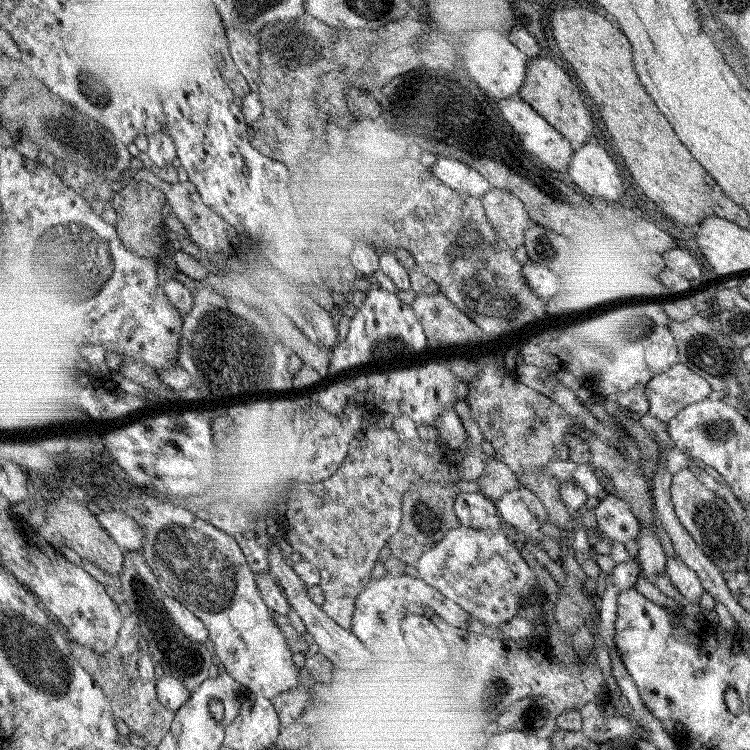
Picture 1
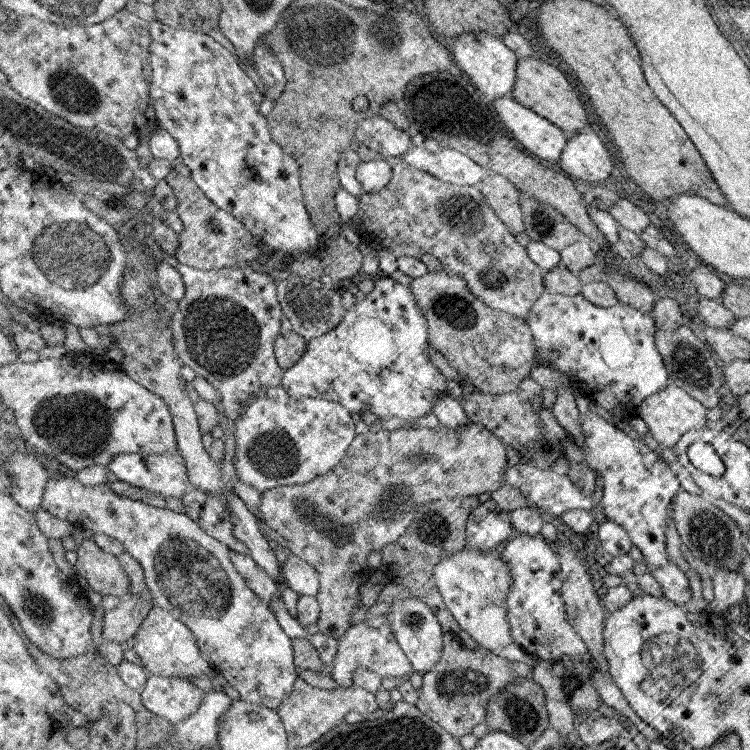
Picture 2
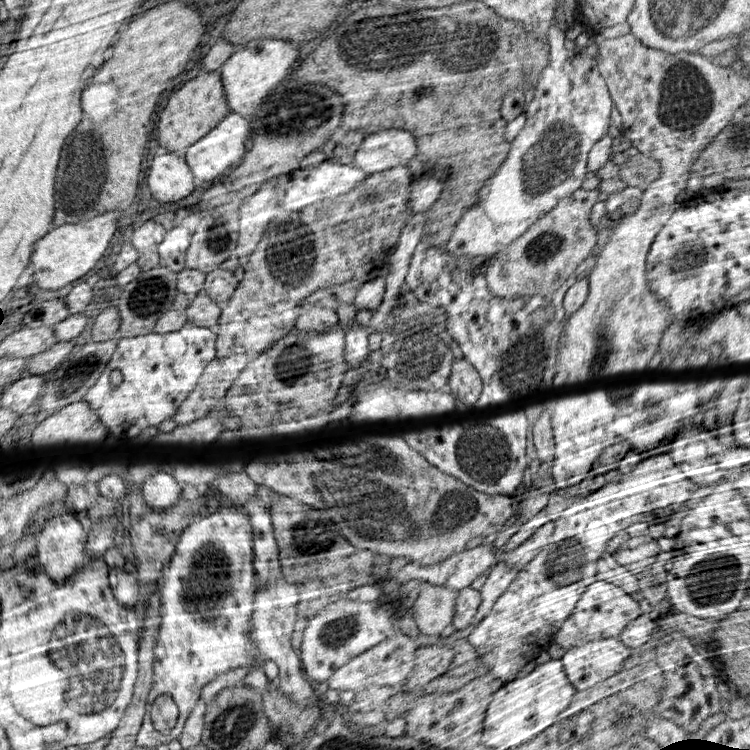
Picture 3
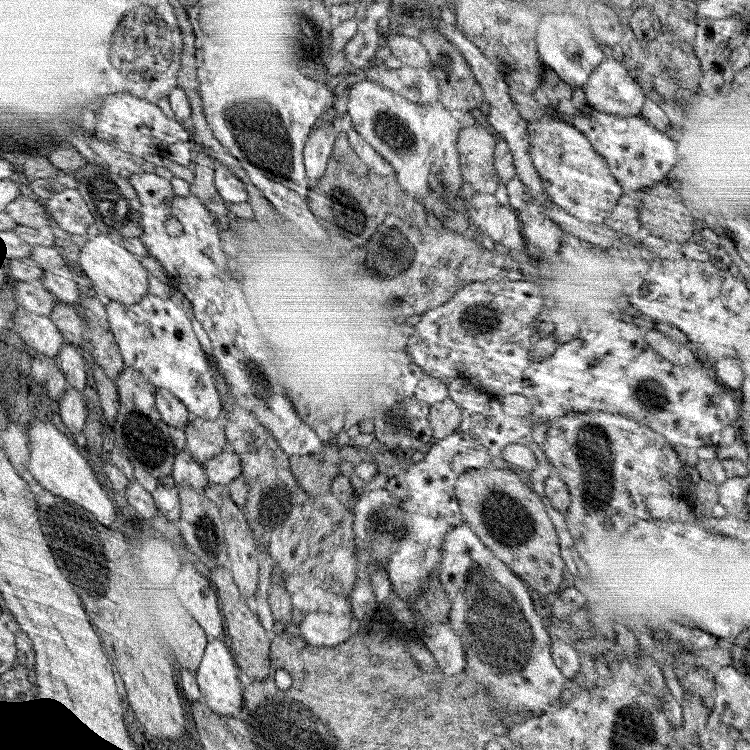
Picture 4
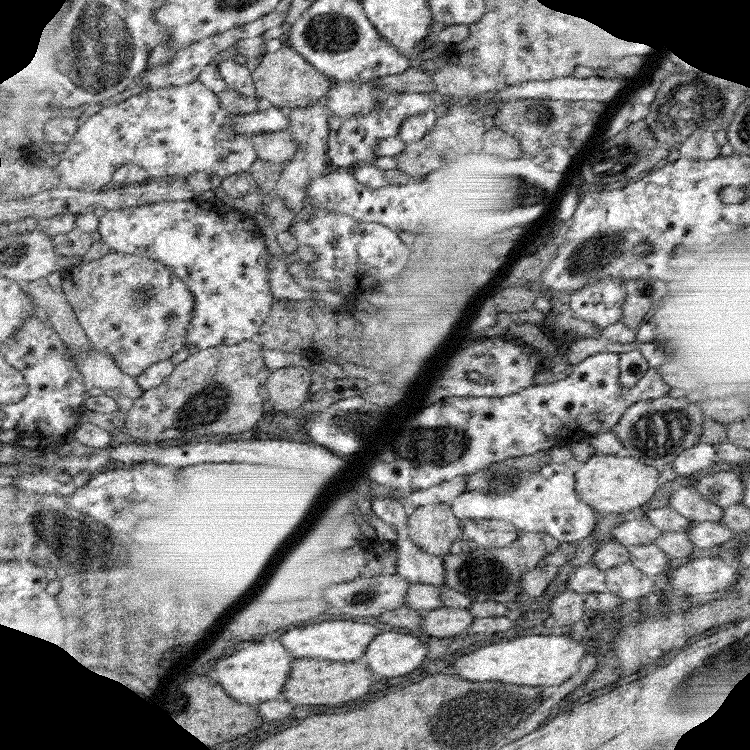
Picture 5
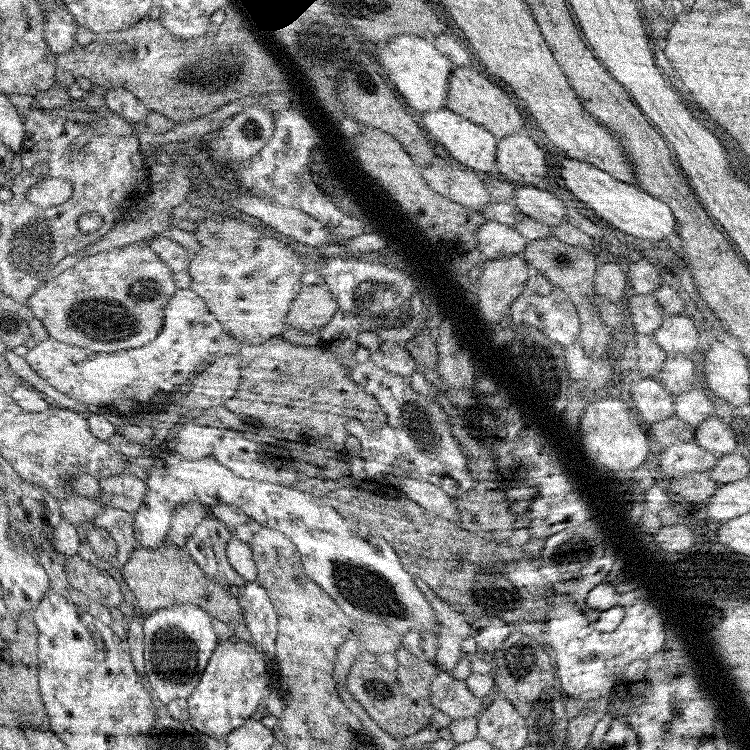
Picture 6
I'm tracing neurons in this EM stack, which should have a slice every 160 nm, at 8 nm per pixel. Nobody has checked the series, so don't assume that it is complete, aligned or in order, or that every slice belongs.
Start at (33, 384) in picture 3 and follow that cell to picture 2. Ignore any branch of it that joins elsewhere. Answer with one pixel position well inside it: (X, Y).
(742, 377)

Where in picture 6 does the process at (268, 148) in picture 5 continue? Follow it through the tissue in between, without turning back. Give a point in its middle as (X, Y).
(129, 491)

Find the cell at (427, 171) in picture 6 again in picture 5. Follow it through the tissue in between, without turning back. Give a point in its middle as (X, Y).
(365, 597)

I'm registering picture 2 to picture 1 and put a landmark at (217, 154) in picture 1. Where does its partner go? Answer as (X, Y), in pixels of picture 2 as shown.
(227, 147)

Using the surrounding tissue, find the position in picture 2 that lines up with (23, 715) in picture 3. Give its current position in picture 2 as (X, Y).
(739, 718)

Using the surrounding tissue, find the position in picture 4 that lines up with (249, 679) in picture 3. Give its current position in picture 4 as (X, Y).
(304, 70)

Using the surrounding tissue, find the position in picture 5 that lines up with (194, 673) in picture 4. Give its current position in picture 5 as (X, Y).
(294, 700)

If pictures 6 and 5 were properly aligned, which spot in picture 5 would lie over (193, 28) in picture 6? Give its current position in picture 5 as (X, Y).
(36, 571)

